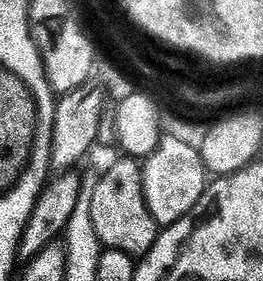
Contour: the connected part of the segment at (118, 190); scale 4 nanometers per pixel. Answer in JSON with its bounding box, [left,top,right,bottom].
[91,159,162,259]

